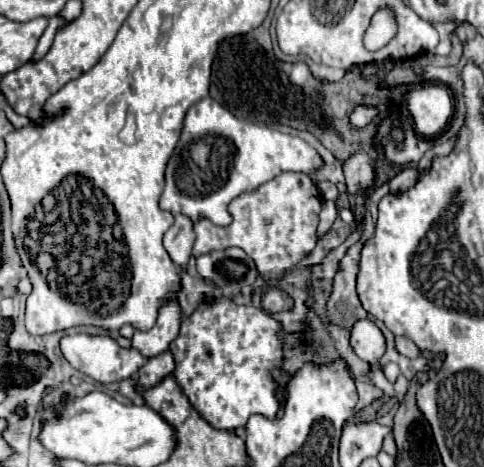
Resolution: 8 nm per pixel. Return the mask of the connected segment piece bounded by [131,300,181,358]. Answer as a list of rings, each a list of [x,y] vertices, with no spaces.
[[[171,300],[161,306],[159,318],[149,332],[135,332],[131,340],[133,348],[139,350],[145,358],[153,358],[167,352],[169,344],[179,334],[179,324],[181,324],[181,312],[177,302]]]

